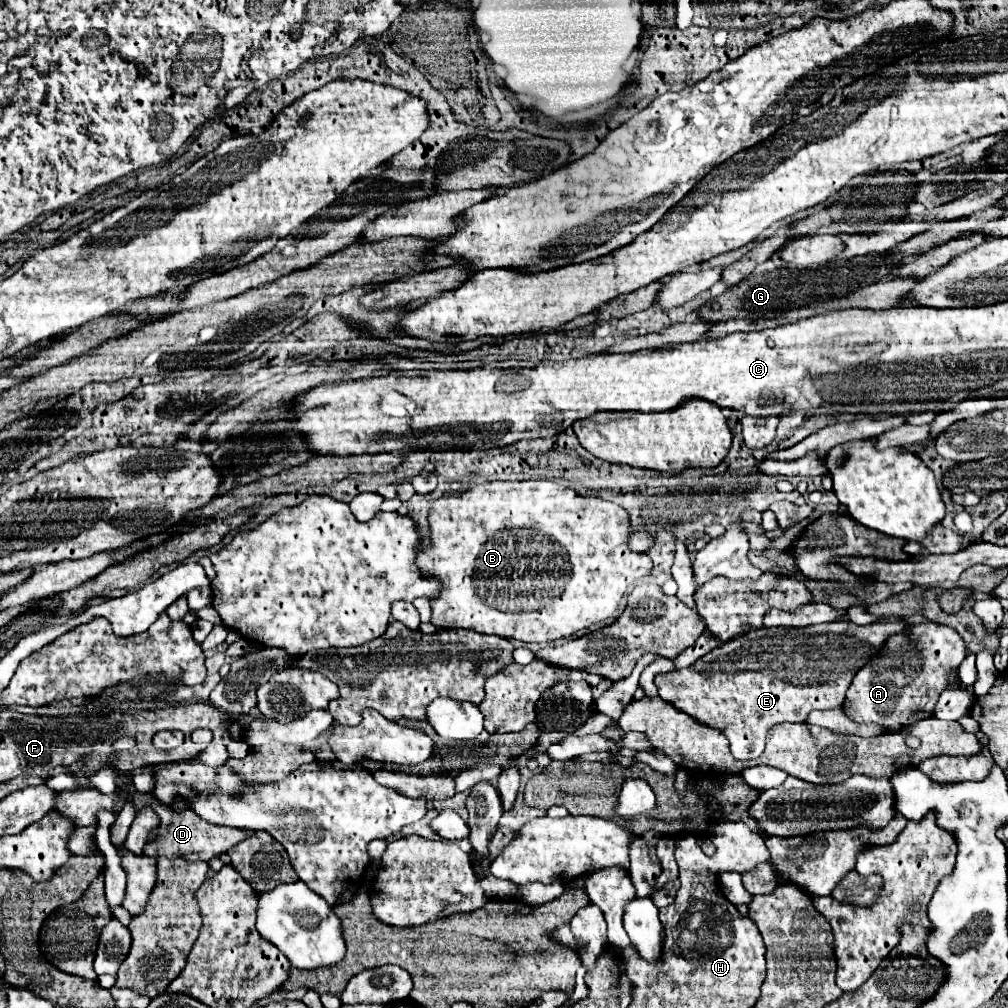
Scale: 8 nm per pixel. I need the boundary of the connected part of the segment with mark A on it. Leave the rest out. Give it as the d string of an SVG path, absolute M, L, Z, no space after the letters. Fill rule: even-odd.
M935 622L909 626L905 634L891 636L879 656L855 674L843 702L843 712L857 724L879 724L883 734L895 734L917 720L931 718L939 694L959 686L949 680L949 674L959 668L965 654L967 648L957 630Z

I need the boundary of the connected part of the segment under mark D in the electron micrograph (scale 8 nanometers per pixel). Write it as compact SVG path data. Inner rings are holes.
M151 802L153 810L161 818L161 834L157 834L157 842L149 842L143 848L143 854L147 856L183 856L187 860L209 860L213 856L219 856L227 852L231 846L245 840L253 830L233 830L229 826L217 826L209 824L203 818L197 818L197 814L175 814L173 810L167 810L167 806L159 802Z

